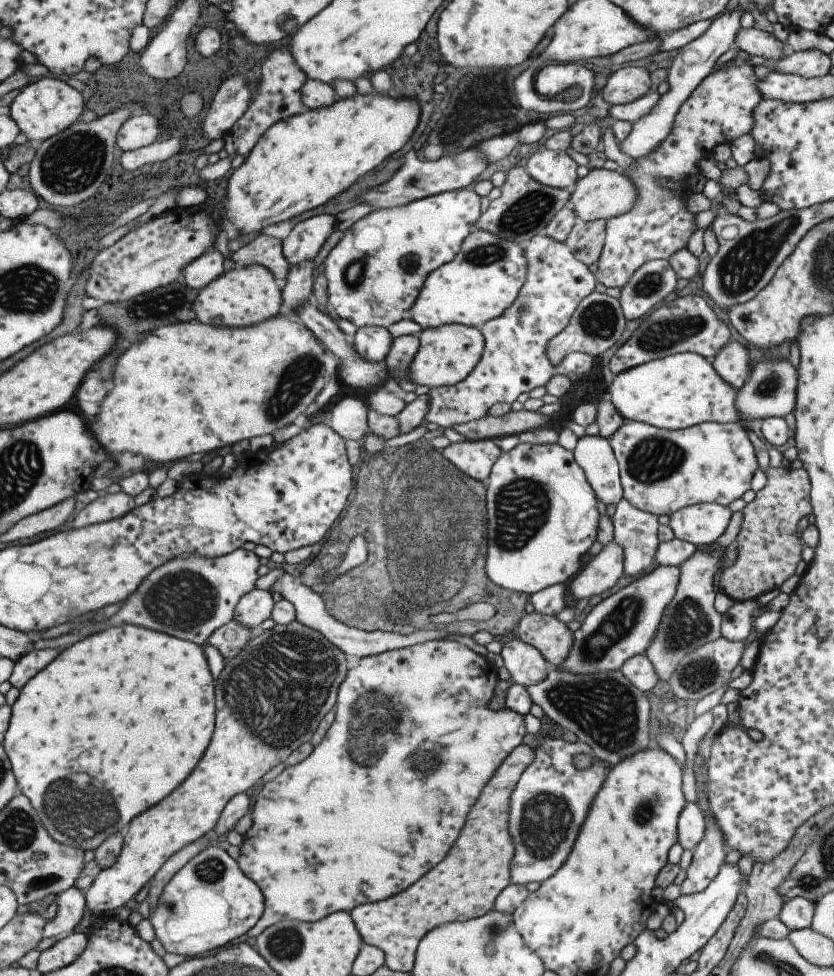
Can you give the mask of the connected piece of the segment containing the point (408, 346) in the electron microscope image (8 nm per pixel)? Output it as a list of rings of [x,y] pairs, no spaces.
[[[401,335],[392,339],[391,346],[385,355],[383,364],[388,376],[395,380],[395,383],[404,390],[411,392],[415,389],[415,384],[407,378],[407,366],[411,364],[413,356],[417,352],[418,337]]]

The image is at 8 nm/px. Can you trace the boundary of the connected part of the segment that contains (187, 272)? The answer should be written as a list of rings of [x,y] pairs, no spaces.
[[[211,247],[208,252],[201,254],[200,257],[183,267],[180,272],[183,284],[199,291],[211,280],[215,280],[215,278],[223,274],[223,260],[224,257],[221,256],[219,251]]]

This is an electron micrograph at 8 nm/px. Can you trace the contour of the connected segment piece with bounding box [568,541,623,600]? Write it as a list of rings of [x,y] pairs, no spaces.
[[[611,541],[569,582],[569,592],[577,600],[599,596],[611,590],[622,574],[623,550]]]

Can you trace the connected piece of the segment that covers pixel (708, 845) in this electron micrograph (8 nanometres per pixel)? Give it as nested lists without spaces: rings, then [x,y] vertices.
[[[713,817],[704,818],[704,833],[699,844],[693,849],[691,861],[686,870],[679,869],[673,878],[673,885],[679,885],[679,894],[689,896],[701,892],[725,862],[728,849]]]

